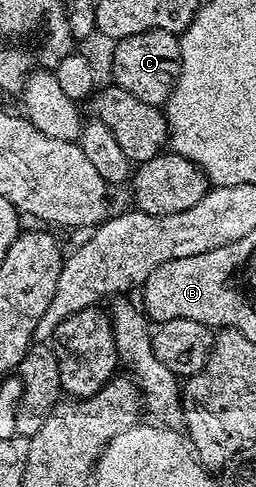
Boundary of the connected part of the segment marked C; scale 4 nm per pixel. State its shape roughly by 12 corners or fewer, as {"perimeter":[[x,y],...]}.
{"perimeter":[[151,29],[115,42],[112,77],[163,106],[180,74],[180,38]]}

